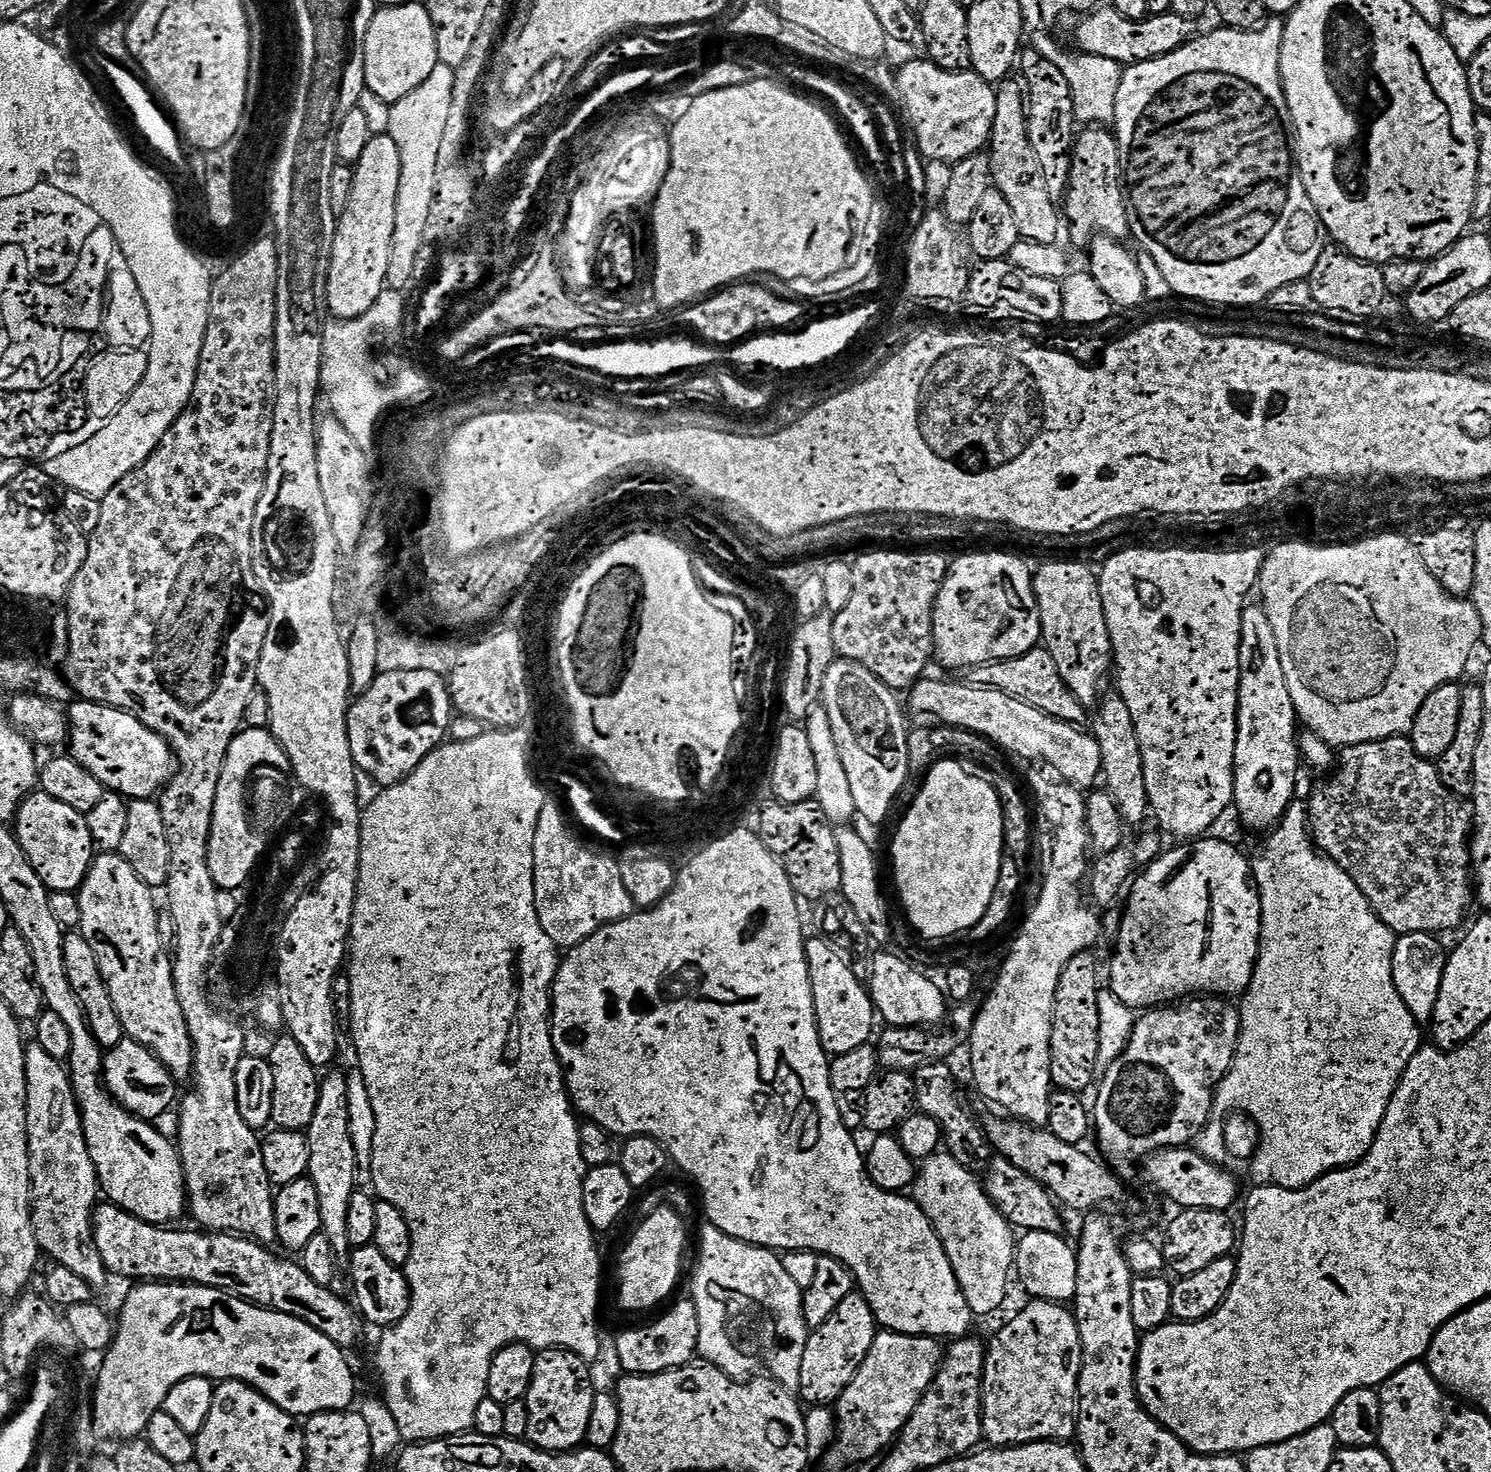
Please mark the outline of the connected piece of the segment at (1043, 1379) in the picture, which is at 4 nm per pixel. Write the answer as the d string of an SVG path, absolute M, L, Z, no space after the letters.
M1033 1299L996 1337L987 1345L984 1357L984 1440L998 1448L1015 1448L1017 1444L1033 1444L1039 1440L1063 1437L1063 1432L1071 1433L1076 1426L1078 1401L1080 1399L1080 1371L1082 1370L1082 1338L1076 1325L1076 1314L1071 1307L1055 1300Z

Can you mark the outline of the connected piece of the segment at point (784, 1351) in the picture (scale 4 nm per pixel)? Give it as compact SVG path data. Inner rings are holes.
M705 1223L703 1227L700 1261L690 1293L698 1314L699 1355L733 1378L763 1370L785 1388L799 1389L802 1354L806 1354L810 1335L802 1310L802 1289L786 1274L773 1249L735 1240L713 1224Z

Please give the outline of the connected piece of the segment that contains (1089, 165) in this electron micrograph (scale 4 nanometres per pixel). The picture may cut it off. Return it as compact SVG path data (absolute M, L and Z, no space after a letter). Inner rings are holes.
M1100 126L1085 127L1075 137L1072 146L1072 169L1068 190L1062 201L1062 216L1067 227L1068 224L1072 227L1073 238L1084 245L1097 234L1123 241L1129 235L1125 199L1120 171L1120 147L1115 135Z

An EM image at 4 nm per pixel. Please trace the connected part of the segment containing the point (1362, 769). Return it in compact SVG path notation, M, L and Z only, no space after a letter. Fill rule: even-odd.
M1401 734L1341 747L1330 775L1306 800L1306 819L1317 849L1350 874L1376 911L1376 917L1390 931L1401 936L1419 932L1441 934L1458 927L1464 920L1464 904L1473 903L1474 884L1467 863L1448 872L1456 851L1463 844L1465 847L1466 832L1464 836L1460 808L1456 805L1459 803L1442 782L1435 763L1420 756L1411 739Z

